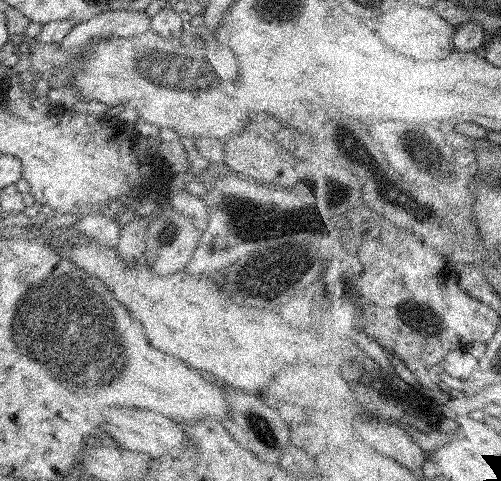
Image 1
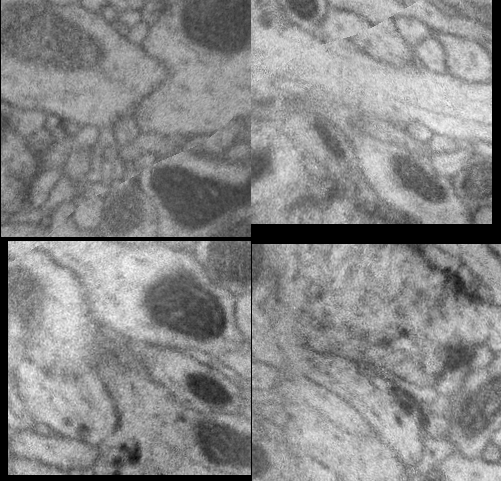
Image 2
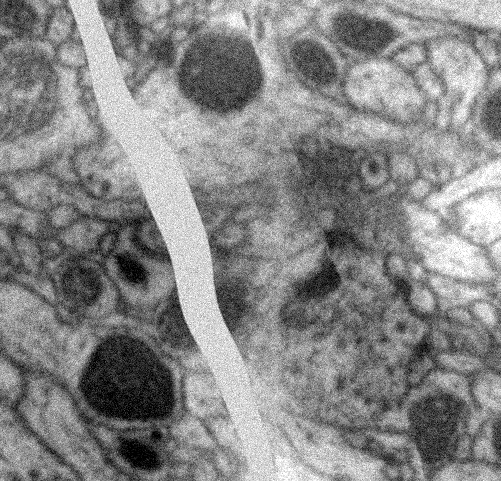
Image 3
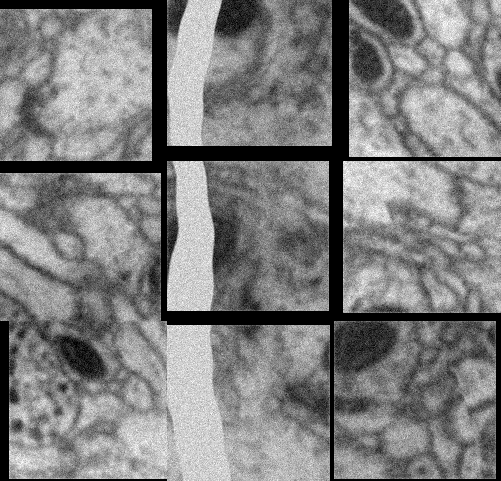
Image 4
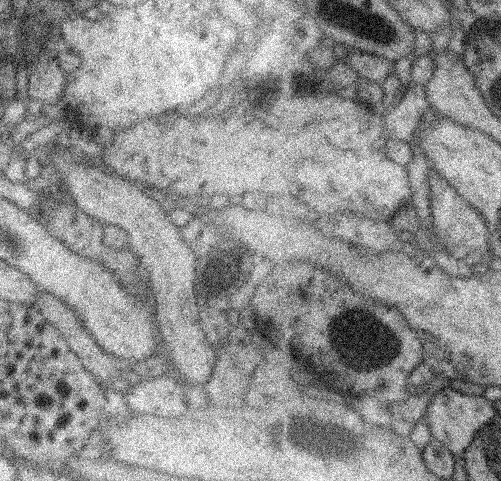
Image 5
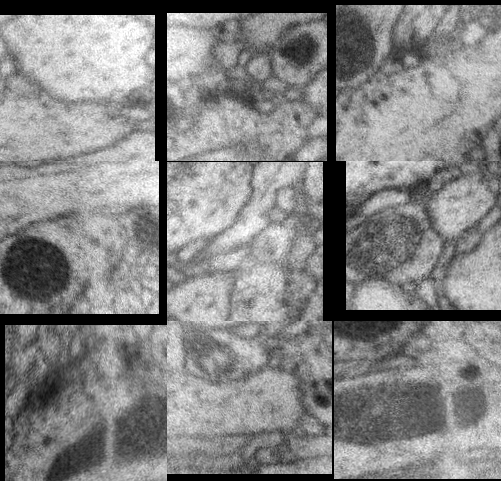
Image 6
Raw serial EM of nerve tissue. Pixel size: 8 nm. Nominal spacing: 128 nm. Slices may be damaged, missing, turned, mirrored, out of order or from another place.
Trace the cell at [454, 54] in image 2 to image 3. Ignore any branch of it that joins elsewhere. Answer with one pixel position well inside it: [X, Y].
[469, 77]

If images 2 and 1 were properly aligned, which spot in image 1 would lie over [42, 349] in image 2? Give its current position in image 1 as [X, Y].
[83, 362]

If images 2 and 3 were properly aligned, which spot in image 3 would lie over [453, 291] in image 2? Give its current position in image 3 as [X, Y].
[410, 306]

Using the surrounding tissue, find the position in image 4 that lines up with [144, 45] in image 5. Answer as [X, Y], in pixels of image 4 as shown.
[95, 47]

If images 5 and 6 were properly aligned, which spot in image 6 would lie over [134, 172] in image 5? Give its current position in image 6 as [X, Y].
[56, 153]

